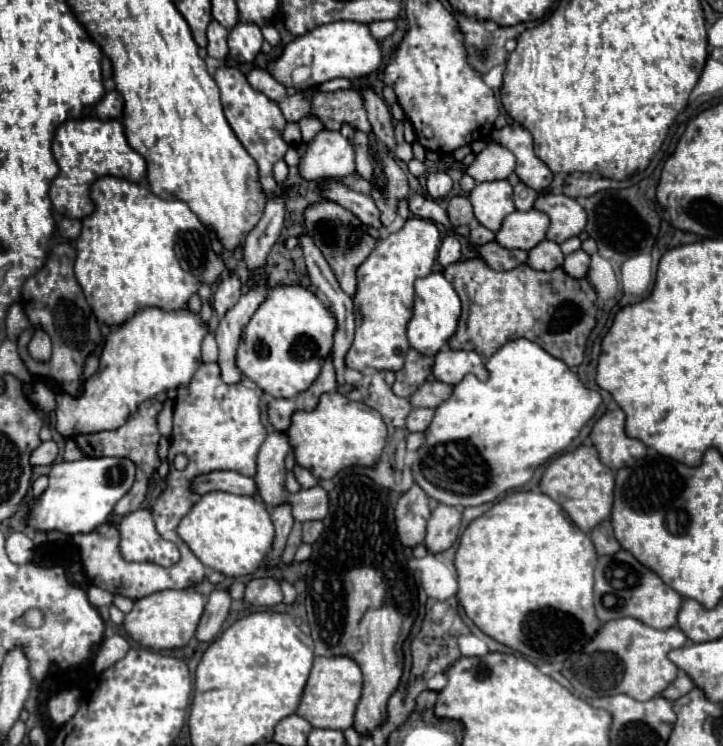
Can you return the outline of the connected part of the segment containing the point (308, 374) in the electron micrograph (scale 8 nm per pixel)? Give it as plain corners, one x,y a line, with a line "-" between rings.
277,286
267,292
267,298
261,302
257,312
251,316
243,328
243,338
237,348
237,368
245,378
255,382
265,394
273,398
295,398
299,392
307,390
313,380
319,376
323,360
333,348
333,332
337,328
335,318
323,306
315,294
301,286

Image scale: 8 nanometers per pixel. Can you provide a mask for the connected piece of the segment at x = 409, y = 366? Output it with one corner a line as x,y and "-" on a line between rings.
409,348
405,356
405,366
399,372
395,372
393,392
397,396
409,398
427,380
427,376
431,374
431,366
433,366
433,356
425,356
415,348

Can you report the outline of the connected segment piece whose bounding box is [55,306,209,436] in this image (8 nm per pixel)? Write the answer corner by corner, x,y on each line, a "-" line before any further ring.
155,306
143,308
133,318
119,324
119,328
113,328
101,352
101,368
85,380
85,392
79,398
57,394
55,416
61,434
73,436
75,432
115,430
143,400
187,384
191,372
195,374
201,362
201,342
207,332
209,328
201,314
187,308
167,312

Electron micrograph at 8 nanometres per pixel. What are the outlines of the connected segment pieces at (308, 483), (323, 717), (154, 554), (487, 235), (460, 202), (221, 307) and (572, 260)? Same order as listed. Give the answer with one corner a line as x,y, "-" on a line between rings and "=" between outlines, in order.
295,466
293,470
297,482
301,484
301,488
313,488
317,484
317,478
313,478
313,474
307,470
307,468
301,468
301,466
=
317,656
295,714
309,720
309,724
313,728
347,730
353,726
353,714
355,714
355,706
357,706
357,700
361,694
361,684
363,684
361,670
351,658
347,658
347,656
341,656
341,658
=
147,508
129,512
121,520
119,550
127,562
155,562
159,566
173,566
179,560
177,546
157,534
151,510
=
473,222
473,224
471,224
471,236
469,236
469,238
471,238
473,244
485,244
485,242
495,240
495,234
493,234
491,230
487,230
485,226
=
455,196
455,198
449,200
447,214
449,214
449,220
451,220
453,226
469,224
469,222
473,220
473,208
471,208
471,202
469,202
465,196
=
231,272
227,278
219,282
213,294
213,308
217,316
223,316
229,308
233,308
239,298
241,298
241,278
235,272
=
577,250
577,252
569,254
569,256
565,256
563,268
573,278
585,278
585,274
589,270
589,254
585,254
583,250

